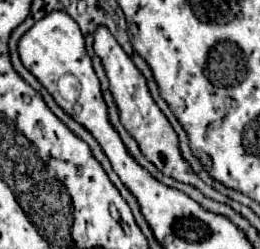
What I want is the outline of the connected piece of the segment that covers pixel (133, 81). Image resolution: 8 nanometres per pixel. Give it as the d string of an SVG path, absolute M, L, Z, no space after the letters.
M99 25L93 33L93 49L95 49L95 55L101 59L103 63L103 69L107 73L107 79L109 79L109 89L111 89L111 95L115 99L115 105L119 109L119 119L123 123L123 127L127 129L127 133L137 141L141 153L145 155L145 159L149 159L163 175L167 177L173 177L181 183L187 183L195 189L199 189L205 197L211 197L215 201L225 201L225 197L221 197L215 189L207 187L189 167L189 163L181 157L179 153L179 147L177 147L177 135L171 127L171 123L165 119L165 115L159 111L159 107L155 105L155 101L151 99L149 95L149 89L147 89L147 83L145 83L145 77L139 73L139 69L135 67L135 63L127 57L127 53L121 49L121 45L115 41L115 37L109 33L109 29L105 25Z

